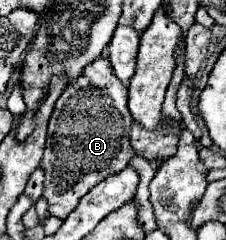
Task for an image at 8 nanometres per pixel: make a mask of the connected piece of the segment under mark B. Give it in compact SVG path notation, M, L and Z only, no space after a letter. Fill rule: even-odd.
M101 56L101 60L85 68L75 84L63 90L49 120L45 154L39 166L45 172L43 198L51 216L65 220L99 180L129 166L129 160L135 156L129 142L131 124L133 116L127 108L127 88L115 78L109 60Z

